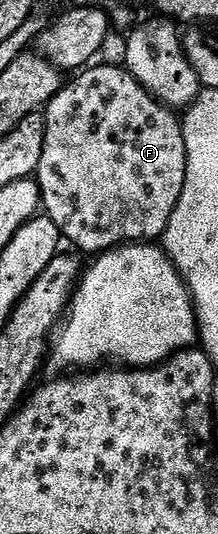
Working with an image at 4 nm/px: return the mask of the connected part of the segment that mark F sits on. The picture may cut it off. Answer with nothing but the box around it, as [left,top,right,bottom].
[37,66,187,257]

